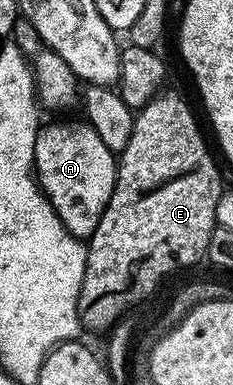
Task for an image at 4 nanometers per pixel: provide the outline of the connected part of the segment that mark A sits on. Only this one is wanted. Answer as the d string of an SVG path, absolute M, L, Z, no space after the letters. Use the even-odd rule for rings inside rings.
M79 121L79 123L50 123L41 128L36 137L36 149L34 150L34 170L38 180L38 186L46 195L46 199L56 209L60 221L77 239L89 240L91 233L100 225L100 217L112 197L114 182L118 176L118 164L115 152L100 141L100 136L96 134L96 129L92 129L89 123Z

